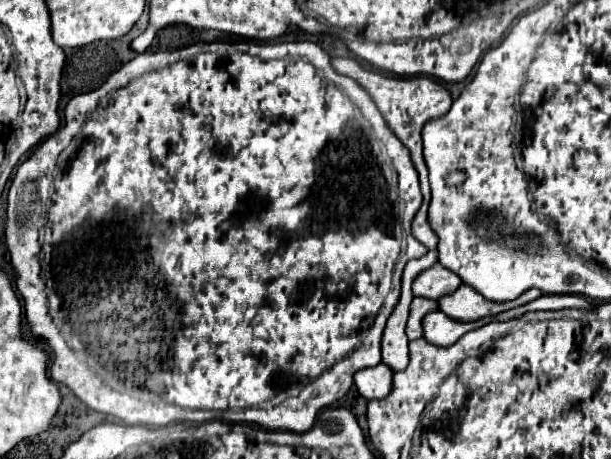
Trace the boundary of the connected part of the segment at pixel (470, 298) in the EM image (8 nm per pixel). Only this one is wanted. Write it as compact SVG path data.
M461 283L459 289L455 289L455 293L449 293L447 297L439 297L439 309L459 321L477 321L485 315L497 315L501 311L529 303L529 301L537 299L539 295L541 295L539 289L527 289L515 301L497 303L497 301L483 299L483 295L477 293L475 289L471 289L471 285Z

